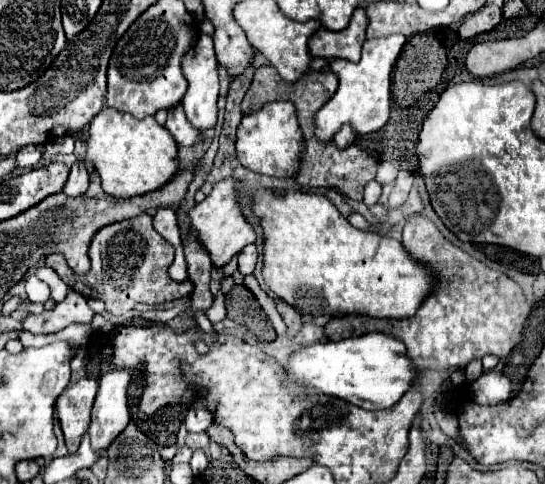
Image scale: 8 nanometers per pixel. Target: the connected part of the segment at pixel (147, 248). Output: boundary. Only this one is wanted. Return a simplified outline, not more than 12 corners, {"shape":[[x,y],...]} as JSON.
{"shape":[[147,213],[99,229],[91,271],[51,267],[111,315],[191,295],[169,279],[175,247]]}

